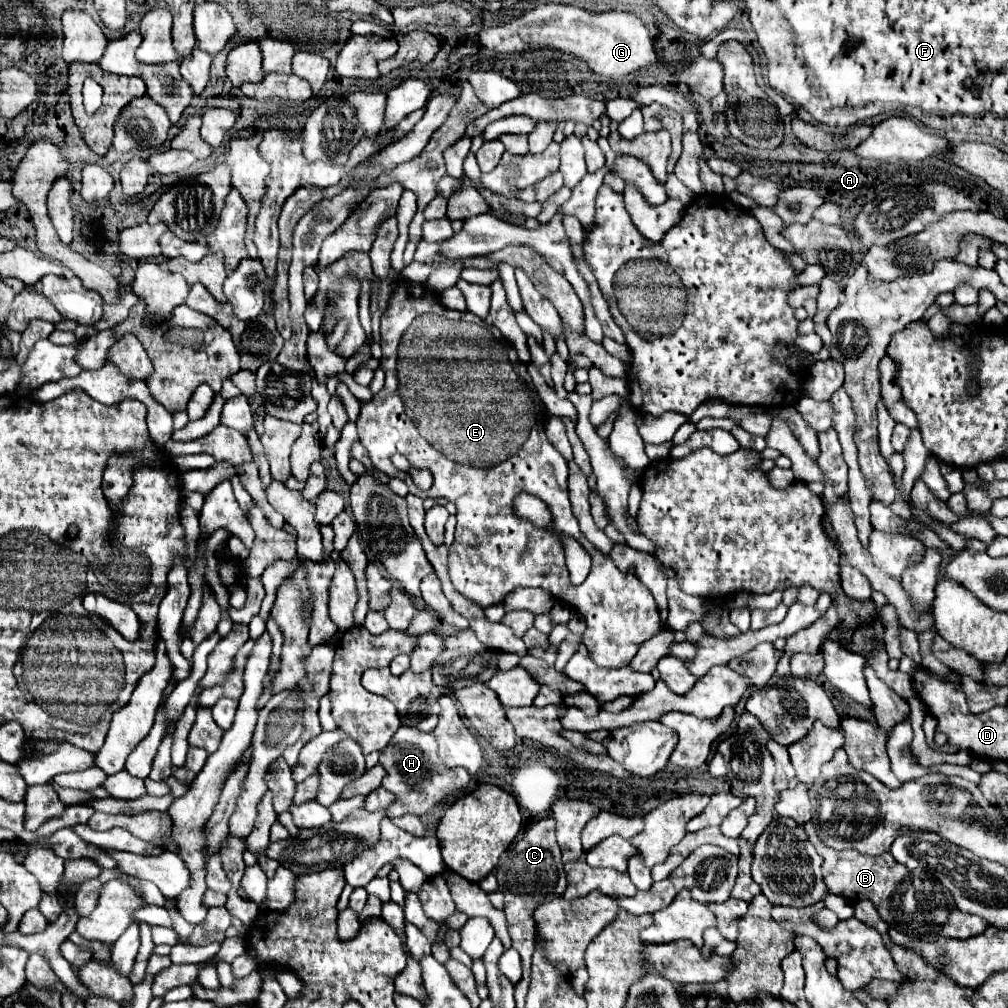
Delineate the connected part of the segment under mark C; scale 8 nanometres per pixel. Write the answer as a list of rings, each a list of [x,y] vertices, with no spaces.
[[[545,817],[531,825],[523,837],[519,837],[511,849],[503,853],[497,863],[495,877],[499,891],[505,895],[505,917],[507,929],[513,939],[513,947],[519,951],[523,961],[523,979],[527,979],[531,969],[531,951],[535,949],[535,929],[533,929],[533,911],[543,903],[551,901],[565,893],[567,877],[561,863],[561,849],[555,841],[555,819]]]

